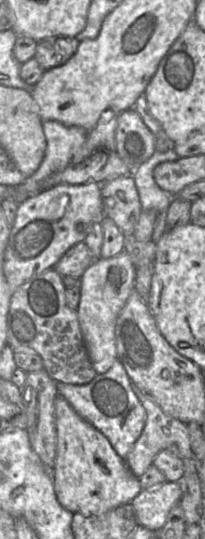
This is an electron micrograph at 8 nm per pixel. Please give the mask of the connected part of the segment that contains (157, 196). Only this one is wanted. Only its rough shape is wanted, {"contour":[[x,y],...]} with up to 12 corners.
{"contour":[[174,149],[155,152],[132,175],[142,211],[154,220],[152,241],[167,229],[173,194],[155,182],[156,166],[180,159]]}

